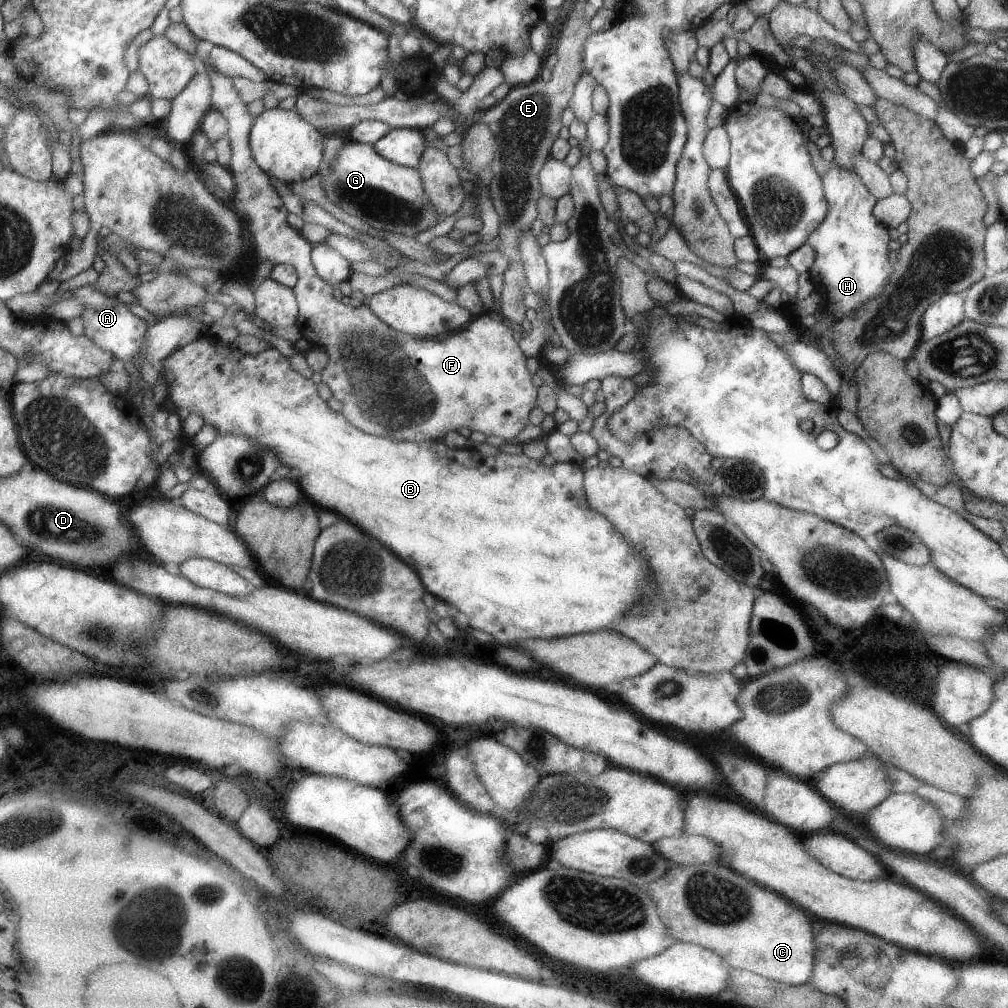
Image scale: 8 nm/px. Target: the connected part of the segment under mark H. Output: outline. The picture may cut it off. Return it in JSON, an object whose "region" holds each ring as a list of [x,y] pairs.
{"region":[[[833,160],[827,170],[820,175],[823,196],[827,202],[827,214],[819,227],[807,238],[807,244],[815,253],[815,260],[809,268],[809,280],[814,292],[820,297],[820,306],[815,311],[815,321],[821,320],[823,311],[831,310],[833,320],[847,316],[847,312],[857,310],[863,302],[877,298],[889,282],[893,265],[887,260],[889,236],[887,229],[871,213],[875,199],[861,178],[853,170],[839,168]]]}

